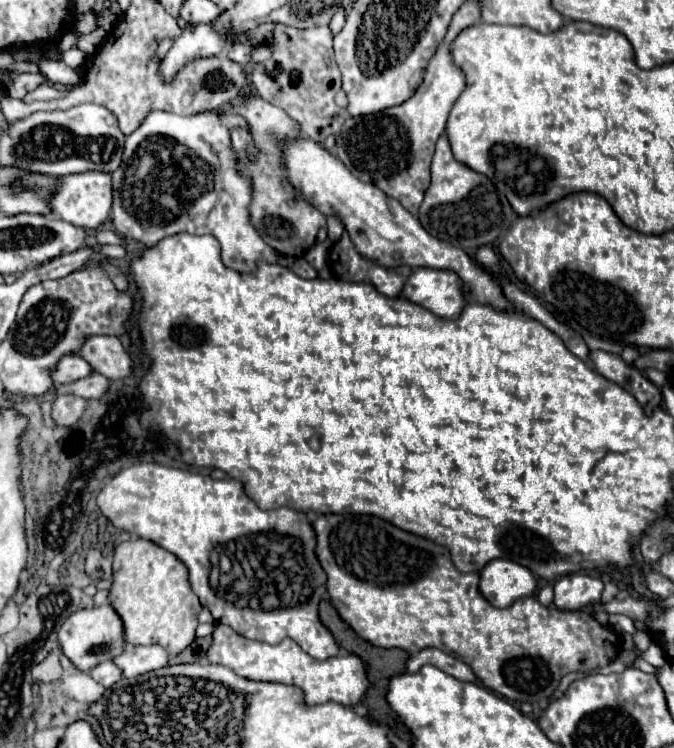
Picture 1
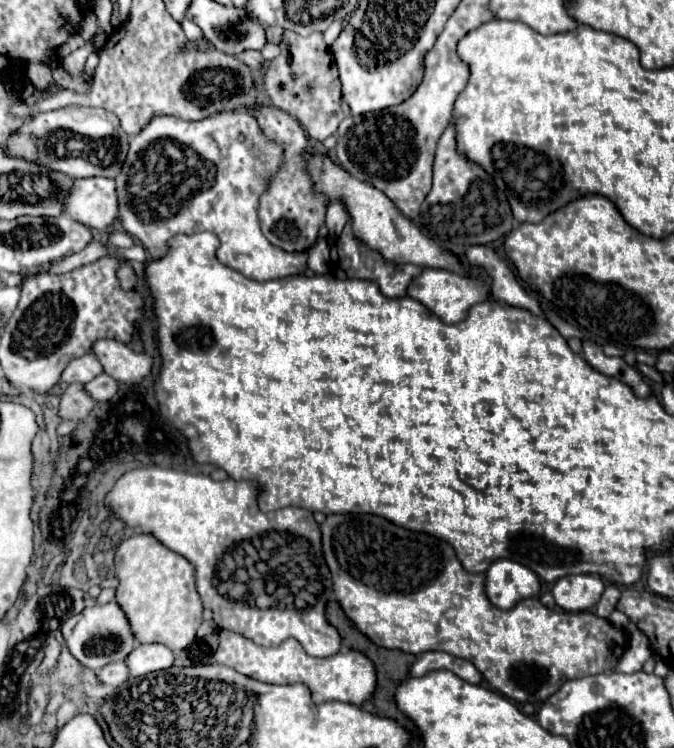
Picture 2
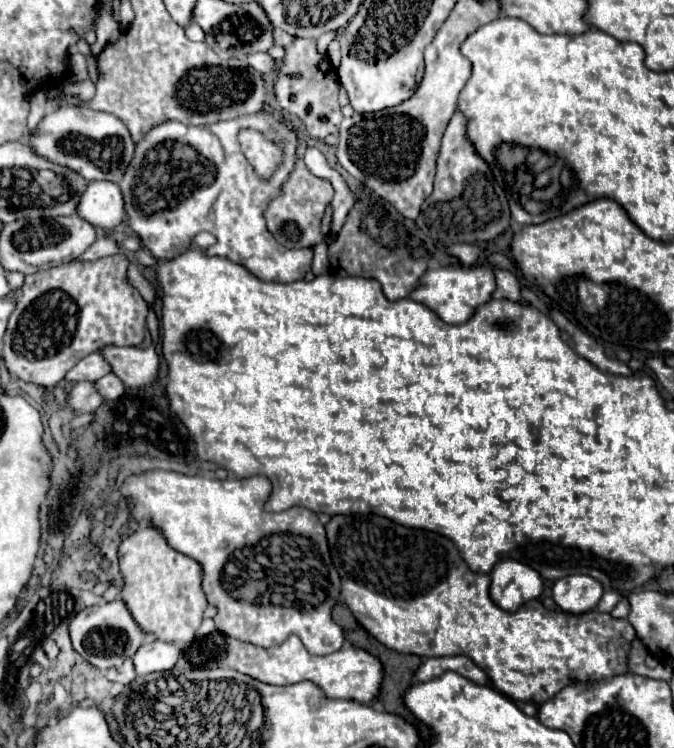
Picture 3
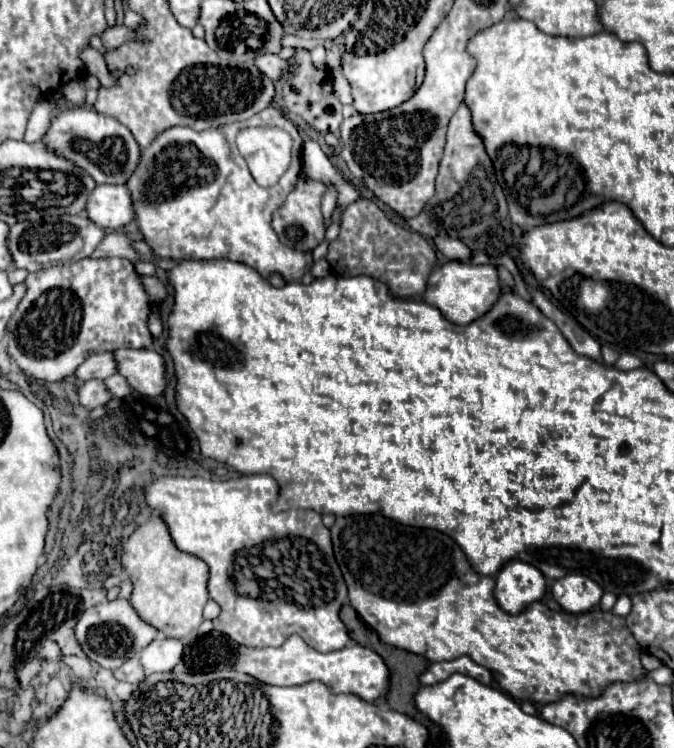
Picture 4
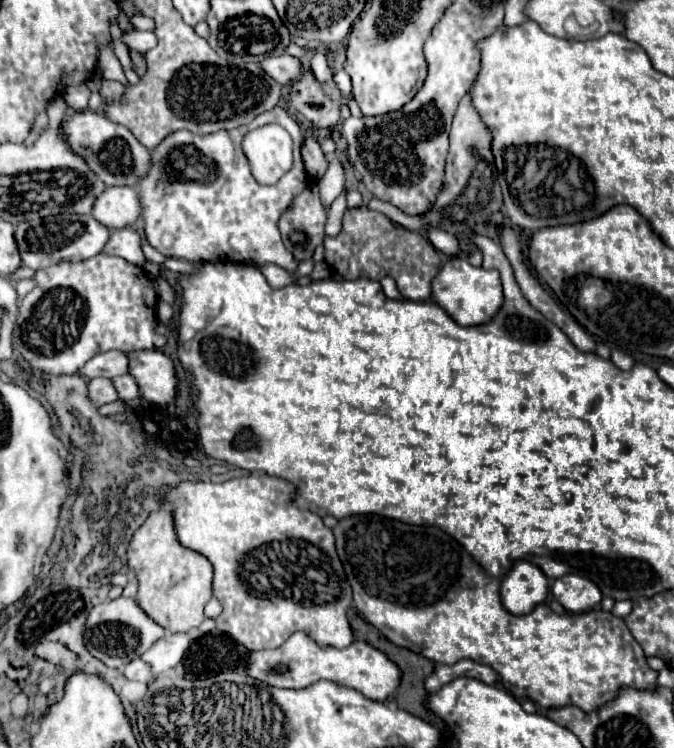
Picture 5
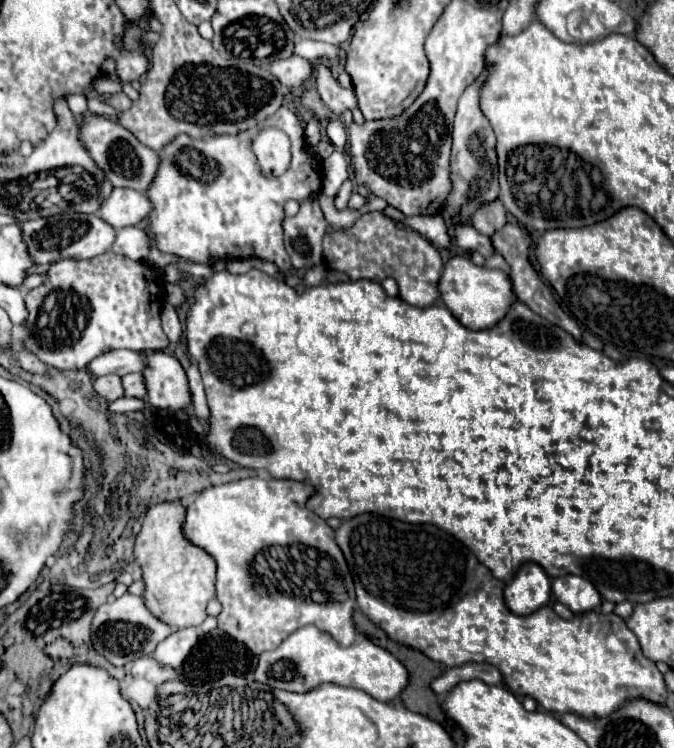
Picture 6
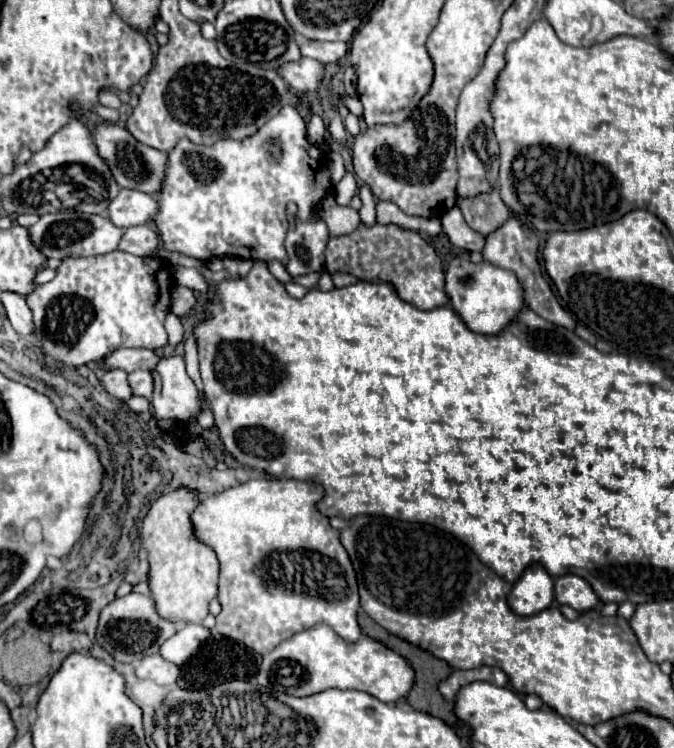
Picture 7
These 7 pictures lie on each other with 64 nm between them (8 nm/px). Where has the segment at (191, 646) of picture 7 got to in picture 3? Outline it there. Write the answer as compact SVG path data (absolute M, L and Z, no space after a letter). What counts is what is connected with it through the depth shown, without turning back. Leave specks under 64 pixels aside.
M162 640L144 642L132 656L134 670L138 676L170 670L176 664L176 660L178 660L178 648Z

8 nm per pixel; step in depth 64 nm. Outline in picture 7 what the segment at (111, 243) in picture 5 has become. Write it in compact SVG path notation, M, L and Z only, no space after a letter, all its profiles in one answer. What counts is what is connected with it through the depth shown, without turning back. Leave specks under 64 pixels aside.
M134 226L126 228L124 236L120 238L118 250L130 252L134 256L154 256L158 248L158 234L150 226Z

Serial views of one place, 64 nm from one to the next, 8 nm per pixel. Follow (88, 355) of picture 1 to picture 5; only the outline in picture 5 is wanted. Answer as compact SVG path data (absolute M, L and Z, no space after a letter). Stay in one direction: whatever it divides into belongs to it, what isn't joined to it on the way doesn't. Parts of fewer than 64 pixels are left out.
M160 350L128 352L128 372L148 402L168 404L176 396L174 364Z

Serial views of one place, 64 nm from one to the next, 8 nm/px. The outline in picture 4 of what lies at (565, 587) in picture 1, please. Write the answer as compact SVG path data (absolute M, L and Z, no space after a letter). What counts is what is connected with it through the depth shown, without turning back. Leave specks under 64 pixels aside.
M570 574L554 582L552 596L566 612L582 614L600 602L602 588L584 574Z

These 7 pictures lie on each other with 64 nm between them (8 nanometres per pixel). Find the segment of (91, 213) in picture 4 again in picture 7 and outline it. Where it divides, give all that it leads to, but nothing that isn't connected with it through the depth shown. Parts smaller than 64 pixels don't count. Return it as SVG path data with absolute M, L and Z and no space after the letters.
M122 188L116 200L108 204L106 216L116 224L118 228L130 228L130 226L140 226L152 220L152 216L158 212L158 204L152 196L136 190Z

